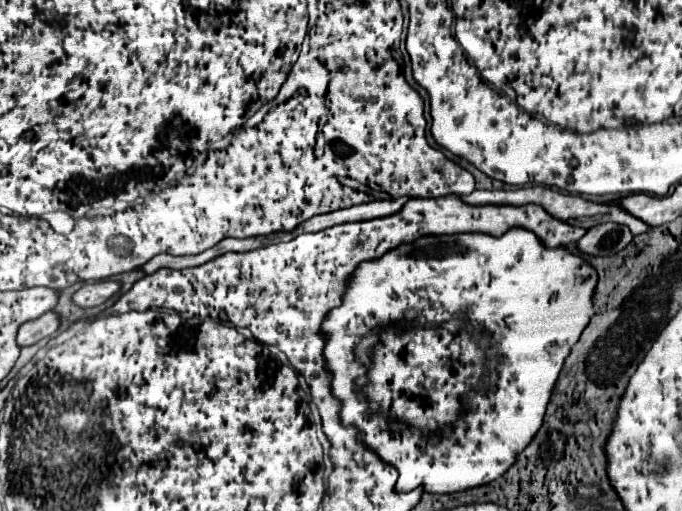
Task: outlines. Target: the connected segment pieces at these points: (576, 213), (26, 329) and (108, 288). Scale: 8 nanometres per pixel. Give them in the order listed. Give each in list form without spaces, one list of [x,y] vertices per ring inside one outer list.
[[[528,186],[528,188],[518,188],[518,190],[474,190],[468,196],[460,196],[460,200],[464,200],[466,204],[472,206],[486,206],[486,204],[508,204],[508,206],[526,206],[526,204],[538,204],[542,206],[550,216],[570,224],[570,226],[580,226],[580,228],[592,228],[596,224],[602,222],[616,222],[622,226],[628,226],[632,234],[642,234],[646,230],[650,230],[644,222],[636,220],[634,216],[630,216],[628,212],[624,212],[620,206],[616,204],[598,204],[598,202],[590,202],[584,200],[582,196],[572,196],[572,194],[562,194],[558,190],[552,188],[544,188],[544,186]]]
[[[46,312],[40,318],[34,318],[30,322],[24,322],[18,328],[18,344],[20,346],[32,346],[36,342],[40,342],[42,338],[52,336],[58,330],[58,316],[54,312]]]
[[[104,280],[104,282],[96,282],[96,284],[84,284],[74,296],[72,302],[80,308],[92,308],[92,306],[100,306],[104,304],[114,292],[120,290],[118,282],[112,280]]]

